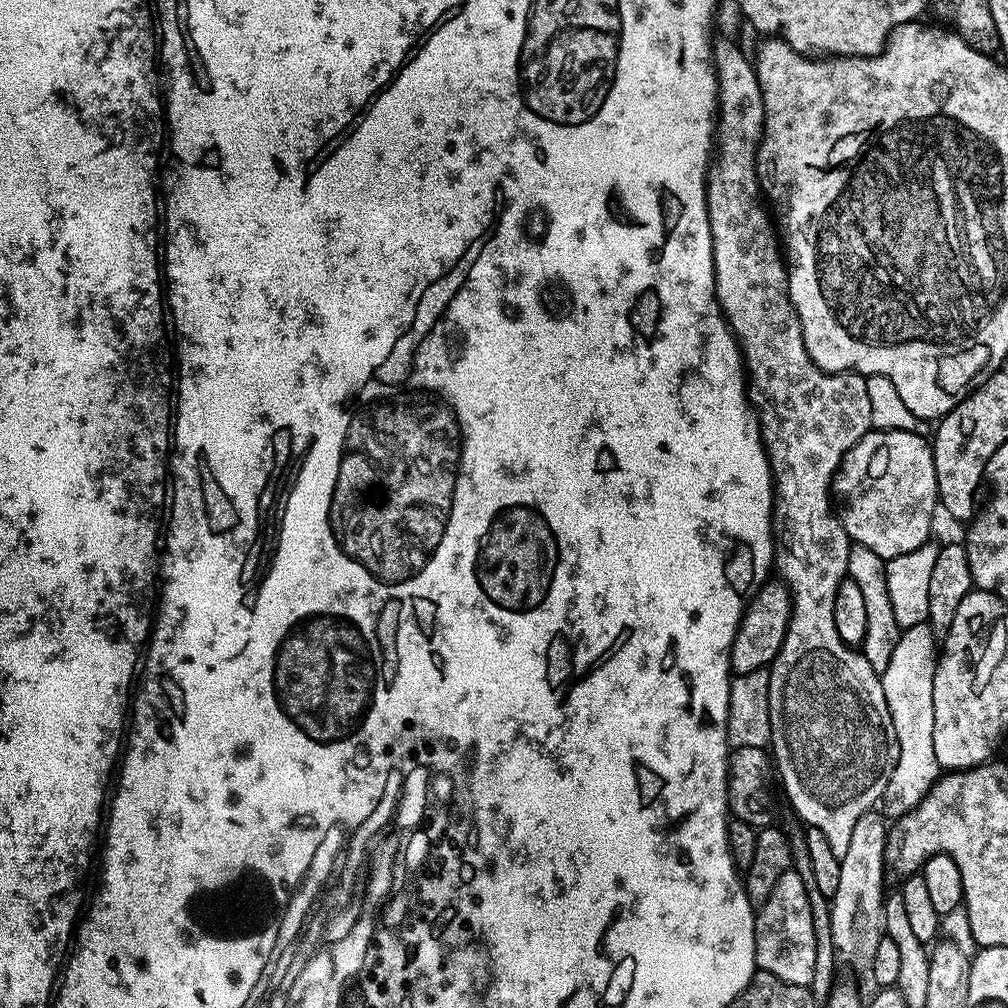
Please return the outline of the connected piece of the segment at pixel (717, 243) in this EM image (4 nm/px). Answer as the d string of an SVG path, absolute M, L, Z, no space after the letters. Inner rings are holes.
M720 38L712 46L712 59L716 66L716 83L718 85L718 147L715 149L714 159L711 161L708 170L706 206L708 207L708 222L710 224L710 234L712 235L716 301L720 304L721 313L729 329L736 335L740 355L744 358L746 395L749 405L754 409L755 419L760 421L760 440L764 443L764 449L768 455L768 465L772 471L772 486L774 489L772 498L774 568L775 571L780 571L779 579L788 585L788 593L792 595L792 613L786 630L786 638L767 669L768 689L770 690L770 734L772 735L770 756L774 761L775 775L776 772L780 775L780 784L784 787L784 792L788 795L793 810L805 820L805 825L808 828L819 830L826 837L826 843L829 844L830 850L834 850L836 856L842 857L846 854L846 846L850 846L854 822L858 822L858 818L862 814L873 811L881 803L886 790L886 782L890 782L890 774L894 770L898 758L898 742L894 734L894 722L890 718L890 710L886 706L886 694L882 690L881 673L876 672L874 666L870 666L870 662L866 662L863 651L857 650L851 644L842 642L842 638L838 638L838 630L834 630L834 594L838 594L838 586L848 576L850 541L846 530L840 525L839 515L834 511L834 500L830 495L832 477L835 476L836 467L842 462L842 458L872 428L870 399L866 392L866 379L860 373L823 372L810 358L810 354L806 354L806 346L802 338L802 326L798 322L796 312L792 309L792 303L788 297L786 260L782 255L782 248L778 243L778 232L774 227L773 217L766 207L765 197L760 190L760 179L756 173L756 149L759 148L760 140L764 137L762 90L756 77L753 61L749 57L748 60L744 57L744 52L738 44L735 39Z

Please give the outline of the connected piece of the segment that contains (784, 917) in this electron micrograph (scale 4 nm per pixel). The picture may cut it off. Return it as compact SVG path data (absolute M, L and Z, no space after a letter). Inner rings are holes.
M795 870L781 874L778 882L770 890L767 900L759 905L756 912L756 966L761 972L769 972L782 982L811 985L816 976L816 928L818 921L812 916L812 907L806 886L802 886L802 878L798 878Z

